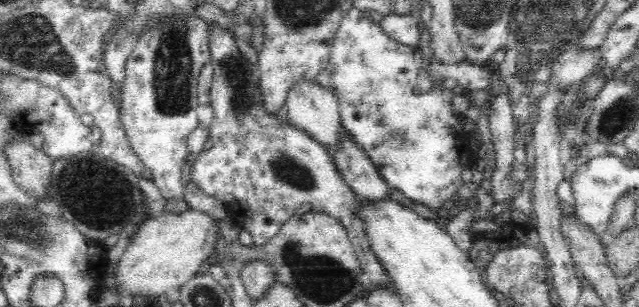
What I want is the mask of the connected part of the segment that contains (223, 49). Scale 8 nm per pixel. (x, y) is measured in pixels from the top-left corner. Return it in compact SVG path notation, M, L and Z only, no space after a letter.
M209 24L209 48L210 48L210 63L212 64L214 70L214 78L212 81L212 86L210 88L210 104L208 113L211 115L210 122L210 131L209 145L204 148L199 154L197 154L193 164L191 164L191 178L192 181L199 187L199 190L202 190L205 194L216 198L217 200L223 200L226 202L238 202L244 205L245 208L245 226L243 229L251 233L253 242L251 247L260 247L264 245L269 238L275 236L277 232L283 227L283 224L294 215L294 212L303 204L309 204L313 212L320 212L321 214L332 215L333 218L340 220L341 225L347 230L348 237L352 242L353 248L356 251L358 261L360 262L362 272L367 274L367 278L371 280L373 284L372 288L385 288L389 284L390 277L387 275L386 270L383 268L383 265L380 263L380 260L375 256L375 253L371 250L369 239L365 235L365 227L361 223L361 219L356 215L356 202L358 201L356 194L345 184L344 178L339 174L337 167L333 161L333 158L329 154L327 147L322 145L320 142L317 142L315 139L311 138L305 131L293 126L288 121L280 121L277 119L276 114L267 114L262 105L261 99L261 89L259 89L259 76L257 73L257 66L253 66L250 62L244 57L243 54L239 52L239 47L236 45L234 35L231 32L224 30L219 24Z

